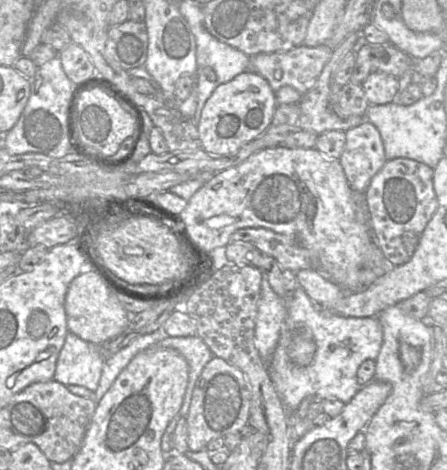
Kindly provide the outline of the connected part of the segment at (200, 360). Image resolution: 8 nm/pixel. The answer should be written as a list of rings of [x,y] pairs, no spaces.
[[[199,336],[167,337],[154,346],[173,348],[187,361],[189,377],[183,403],[179,413],[170,421],[167,428],[176,428],[179,417],[186,417],[190,409],[192,393],[205,365],[214,357],[208,346]]]

